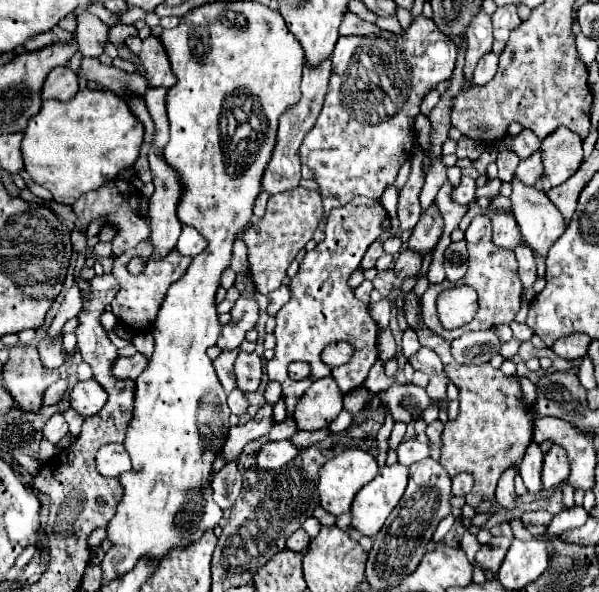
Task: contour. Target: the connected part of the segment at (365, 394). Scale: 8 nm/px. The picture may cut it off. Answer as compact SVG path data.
M360 386L352 392L348 392L344 395L344 410L348 410L352 416L360 414L360 410L364 408L366 402L370 402L376 394L370 392L366 386Z

